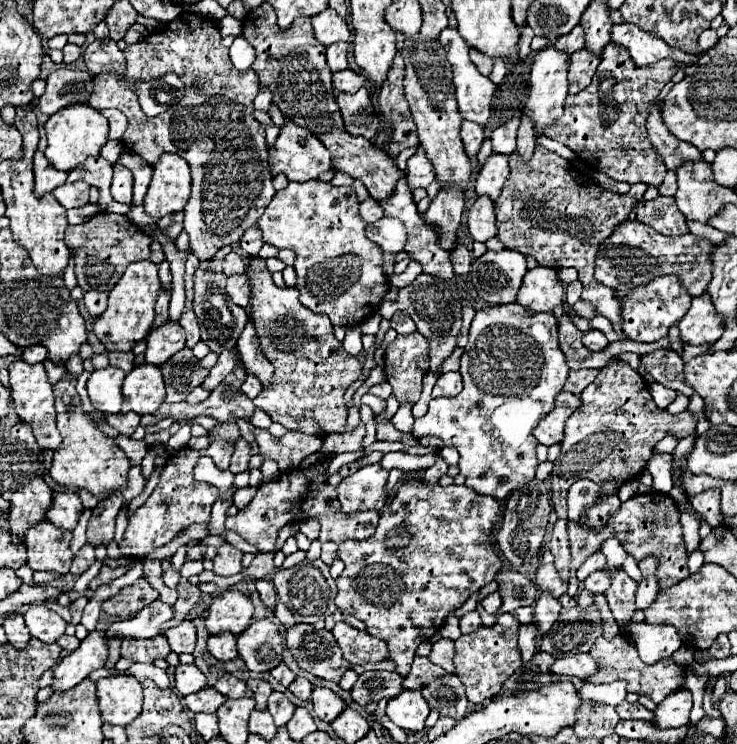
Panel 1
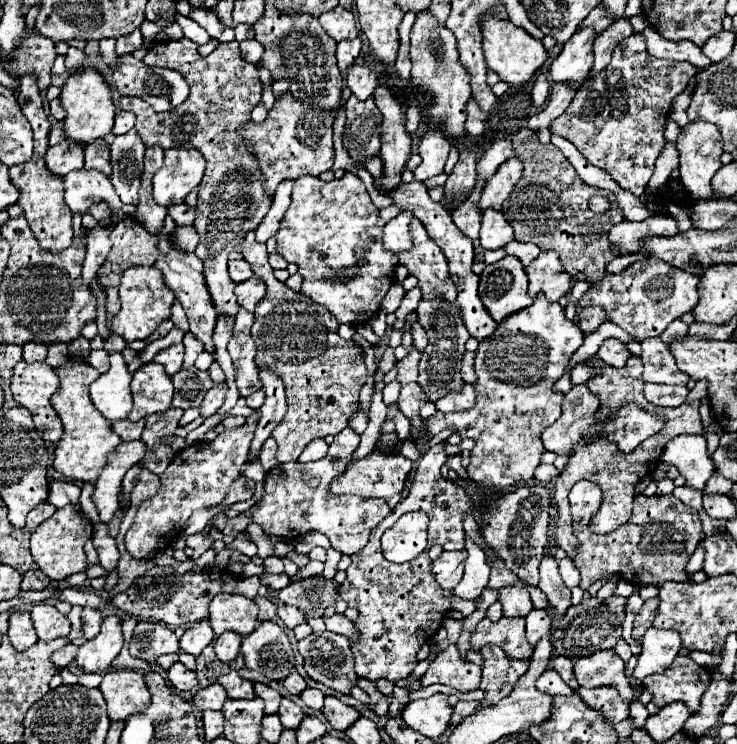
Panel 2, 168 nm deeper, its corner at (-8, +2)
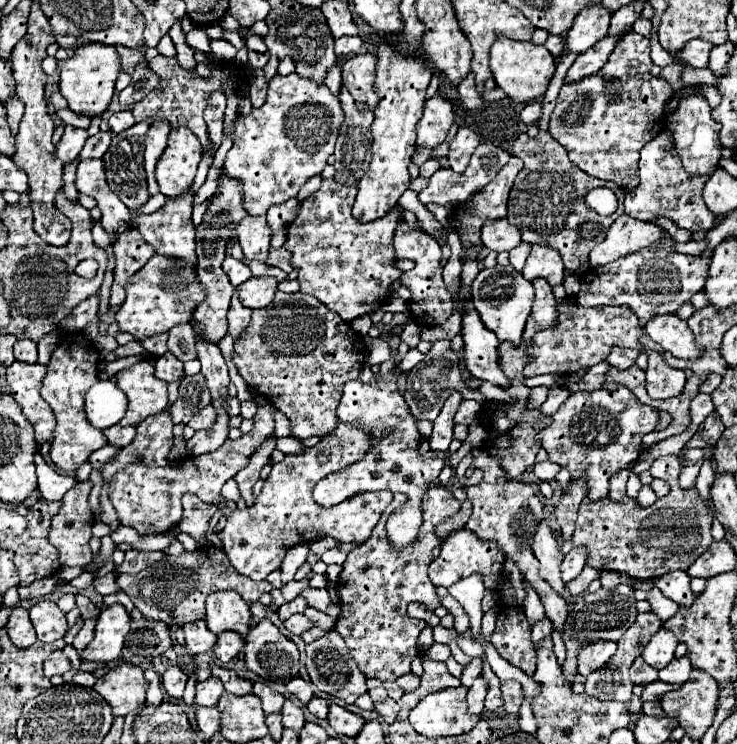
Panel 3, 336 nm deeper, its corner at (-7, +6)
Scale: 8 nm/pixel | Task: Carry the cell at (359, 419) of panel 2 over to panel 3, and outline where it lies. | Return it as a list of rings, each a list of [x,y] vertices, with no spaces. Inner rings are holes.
[[[386,375],[382,381],[376,377],[370,383],[362,381],[348,381],[344,385],[344,393],[338,405],[338,419],[346,423],[360,423],[368,435],[372,437],[370,451],[356,463],[348,465],[346,469],[338,473],[330,473],[318,485],[314,487],[314,499],[322,507],[338,505],[340,501],[364,493],[364,491],[392,491],[392,493],[404,493],[410,497],[412,503],[420,503],[422,493],[426,493],[428,485],[434,483],[446,465],[444,453],[418,453],[420,445],[420,433],[416,429],[416,421],[404,401],[404,397],[398,393],[398,387],[394,385],[396,375]]]

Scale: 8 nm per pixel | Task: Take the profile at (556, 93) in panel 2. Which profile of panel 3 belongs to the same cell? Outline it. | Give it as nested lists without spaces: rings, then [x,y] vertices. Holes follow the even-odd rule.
[[[604,37],[592,49],[578,55],[576,61],[572,63],[572,67],[568,69],[564,83],[576,83],[576,81],[600,71],[604,67],[604,63],[608,61],[608,55],[612,53],[616,41],[618,41],[618,37]]]

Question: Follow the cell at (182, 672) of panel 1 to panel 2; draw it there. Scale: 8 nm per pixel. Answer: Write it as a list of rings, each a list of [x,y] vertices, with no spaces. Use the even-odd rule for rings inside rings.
[[[179,661],[167,671],[167,679],[177,691],[191,691],[193,687],[197,687],[197,675]]]

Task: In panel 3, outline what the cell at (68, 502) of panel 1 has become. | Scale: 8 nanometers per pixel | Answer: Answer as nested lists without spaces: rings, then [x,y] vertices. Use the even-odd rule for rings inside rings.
[[[40,453],[34,457],[36,463],[36,475],[38,475],[38,491],[48,499],[48,501],[60,501],[66,491],[70,491],[78,481],[70,475],[60,475],[54,471],[46,461],[42,459]]]

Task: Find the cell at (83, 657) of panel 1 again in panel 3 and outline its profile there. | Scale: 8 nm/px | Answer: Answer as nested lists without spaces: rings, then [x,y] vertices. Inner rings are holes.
[[[112,605],[102,609],[94,639],[88,643],[88,647],[80,653],[86,661],[92,663],[110,663],[120,657],[124,637],[130,631],[130,615],[122,605]]]

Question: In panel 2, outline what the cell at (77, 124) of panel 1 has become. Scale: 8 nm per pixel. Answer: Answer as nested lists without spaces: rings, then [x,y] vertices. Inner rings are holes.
[[[81,67],[73,71],[67,81],[61,87],[61,105],[67,111],[67,117],[63,121],[65,137],[75,143],[91,143],[95,139],[101,139],[103,135],[111,133],[113,119],[115,119],[115,105],[113,105],[113,93],[111,87],[105,83],[101,73],[93,67]]]

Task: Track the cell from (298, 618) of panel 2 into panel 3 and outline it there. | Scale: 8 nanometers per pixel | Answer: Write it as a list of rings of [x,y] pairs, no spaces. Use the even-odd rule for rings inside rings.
[[[296,613],[294,617],[288,617],[288,619],[284,621],[284,627],[286,627],[290,633],[300,635],[300,633],[304,633],[306,629],[310,629],[312,623],[310,623],[302,613]]]

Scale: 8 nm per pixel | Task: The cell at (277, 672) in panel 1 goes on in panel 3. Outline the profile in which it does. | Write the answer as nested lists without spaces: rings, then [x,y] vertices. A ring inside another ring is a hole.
[[[302,677],[290,679],[290,681],[286,683],[286,689],[288,689],[292,695],[296,695],[304,705],[306,705],[306,703],[312,699],[312,695],[314,695],[314,689],[312,689],[310,683],[304,681]]]

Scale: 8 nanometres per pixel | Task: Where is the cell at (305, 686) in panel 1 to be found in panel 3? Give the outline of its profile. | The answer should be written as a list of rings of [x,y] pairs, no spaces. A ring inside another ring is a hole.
[[[312,697],[312,701],[306,705],[308,711],[320,719],[324,719],[328,715],[328,701],[322,697]]]

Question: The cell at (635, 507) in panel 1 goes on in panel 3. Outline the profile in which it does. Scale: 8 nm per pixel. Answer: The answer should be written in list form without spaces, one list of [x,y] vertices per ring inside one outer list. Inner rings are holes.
[[[664,455],[652,463],[650,473],[658,479],[666,479],[672,491],[666,497],[656,499],[656,503],[650,507],[640,507],[630,497],[620,503],[610,499],[582,499],[572,543],[574,547],[586,547],[588,567],[598,571],[626,573],[638,581],[650,581],[670,571],[686,571],[710,547],[712,517],[708,515],[708,509],[697,489],[680,489],[680,469],[682,467],[676,455]],[[702,507],[706,509],[706,515],[702,515]]]

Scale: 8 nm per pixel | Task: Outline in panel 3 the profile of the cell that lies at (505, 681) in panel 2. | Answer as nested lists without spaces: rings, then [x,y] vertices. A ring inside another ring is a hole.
[[[502,681],[500,689],[502,689],[502,701],[504,701],[502,707],[504,707],[504,711],[516,715],[518,707],[522,703],[522,697],[524,697],[522,685],[518,681]]]

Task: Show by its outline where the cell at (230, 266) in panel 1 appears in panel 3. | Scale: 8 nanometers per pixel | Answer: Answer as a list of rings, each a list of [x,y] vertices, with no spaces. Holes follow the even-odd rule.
[[[230,255],[224,259],[222,269],[228,273],[228,277],[230,277],[230,281],[232,281],[232,285],[234,285],[234,287],[236,287],[236,285],[240,285],[240,283],[244,283],[246,279],[250,279],[250,277],[252,277],[250,267],[248,267],[246,263],[242,263],[242,261],[238,261],[238,259],[234,259],[234,257],[230,257]]]

